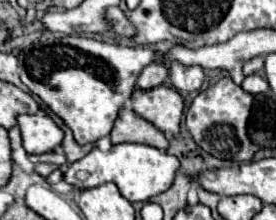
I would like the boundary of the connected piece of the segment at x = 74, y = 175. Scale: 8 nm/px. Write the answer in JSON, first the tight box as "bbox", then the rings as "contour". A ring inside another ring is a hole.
{"bbox":[63,144,179,202],"contour":[[[117,144],[107,152],[93,148],[85,158],[73,162],[67,168],[63,180],[77,190],[87,190],[101,186],[105,182],[113,182],[117,184],[121,196],[127,198],[129,202],[147,202],[149,198],[161,194],[173,184],[177,168],[179,160],[165,150],[155,150],[145,144]]]}

